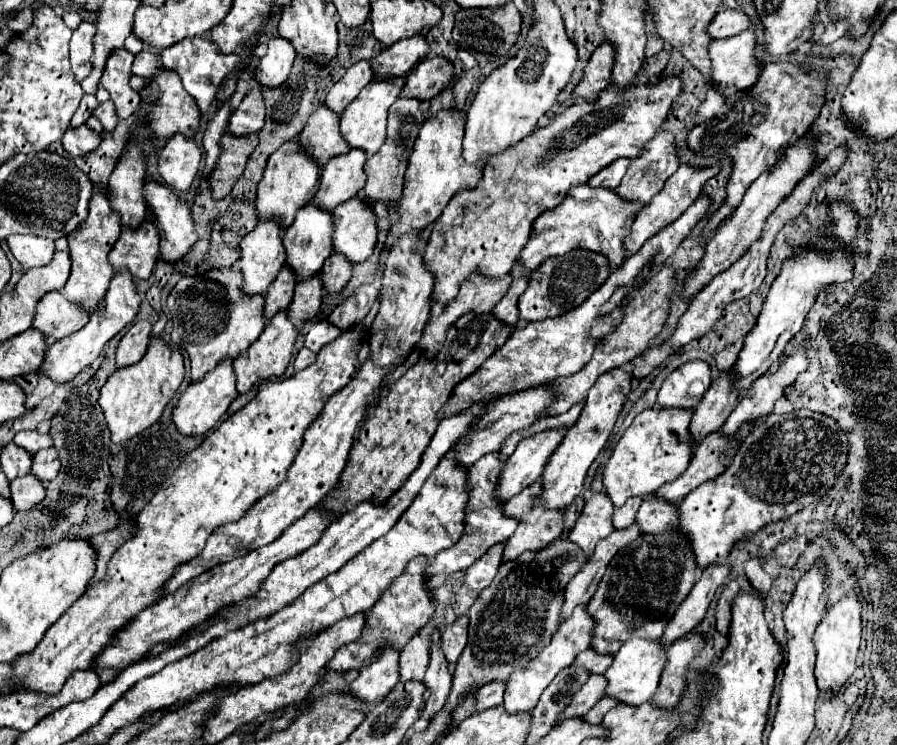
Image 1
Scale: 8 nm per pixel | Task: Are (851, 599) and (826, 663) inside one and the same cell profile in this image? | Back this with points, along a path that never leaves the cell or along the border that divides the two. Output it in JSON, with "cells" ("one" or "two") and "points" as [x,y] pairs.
{"cells":"one","points":[[841,631]]}

